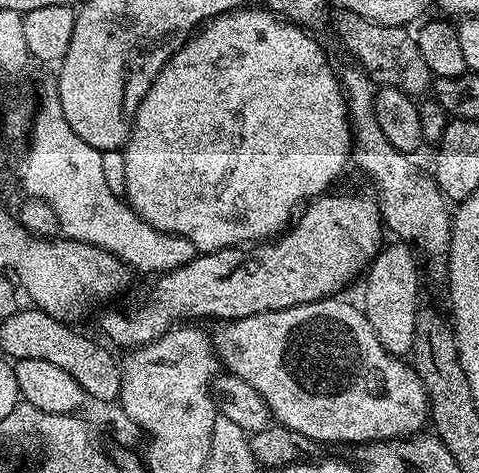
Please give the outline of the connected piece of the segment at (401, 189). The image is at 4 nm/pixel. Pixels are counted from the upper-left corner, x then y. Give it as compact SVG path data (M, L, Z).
M359 68L348 70L342 74L342 89L348 100L348 117L352 123L352 152L351 161L376 185L374 197L380 203L380 217L387 229L396 233L395 237L407 240L409 243L420 245L419 253L428 257L428 266L434 273L443 275L448 268L448 249L452 243L452 216L450 203L438 188L435 177L431 173L423 174L418 167L412 163L413 159L407 154L398 152L390 140L378 128L378 118L374 116L374 100L378 89L375 82Z

